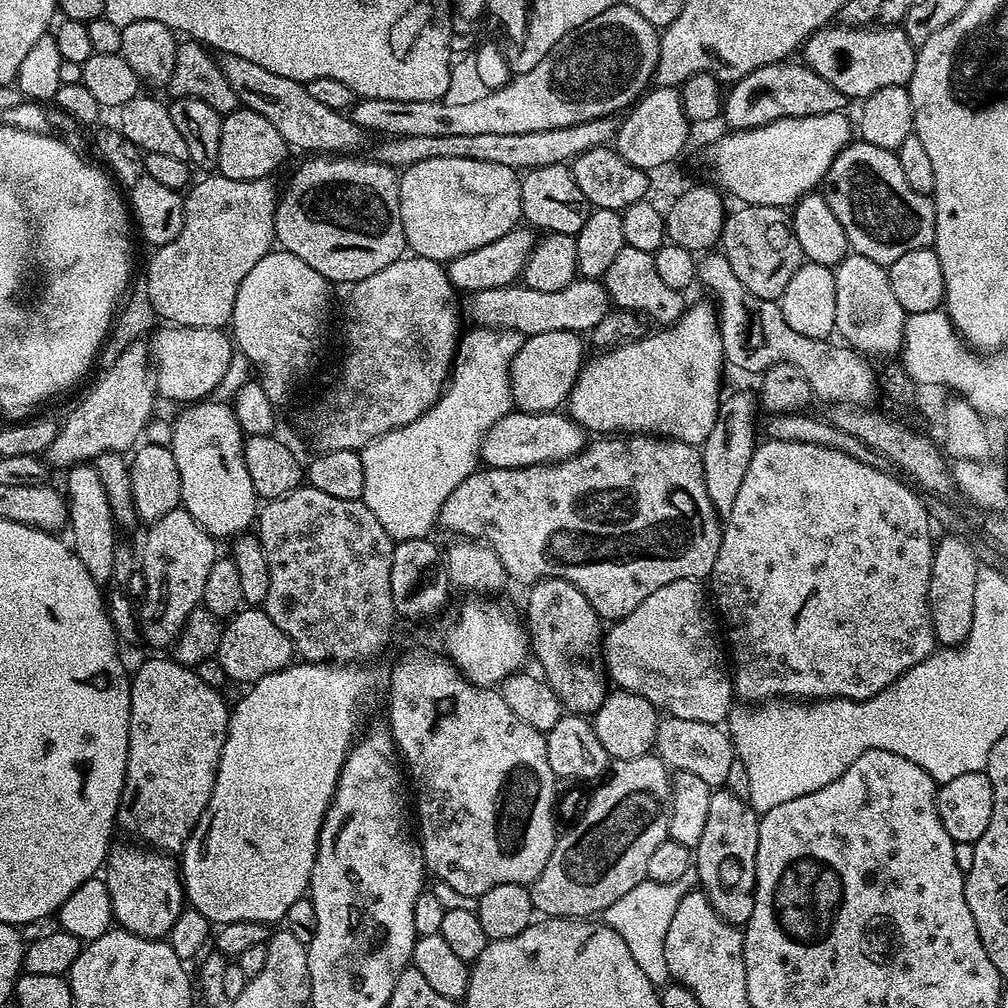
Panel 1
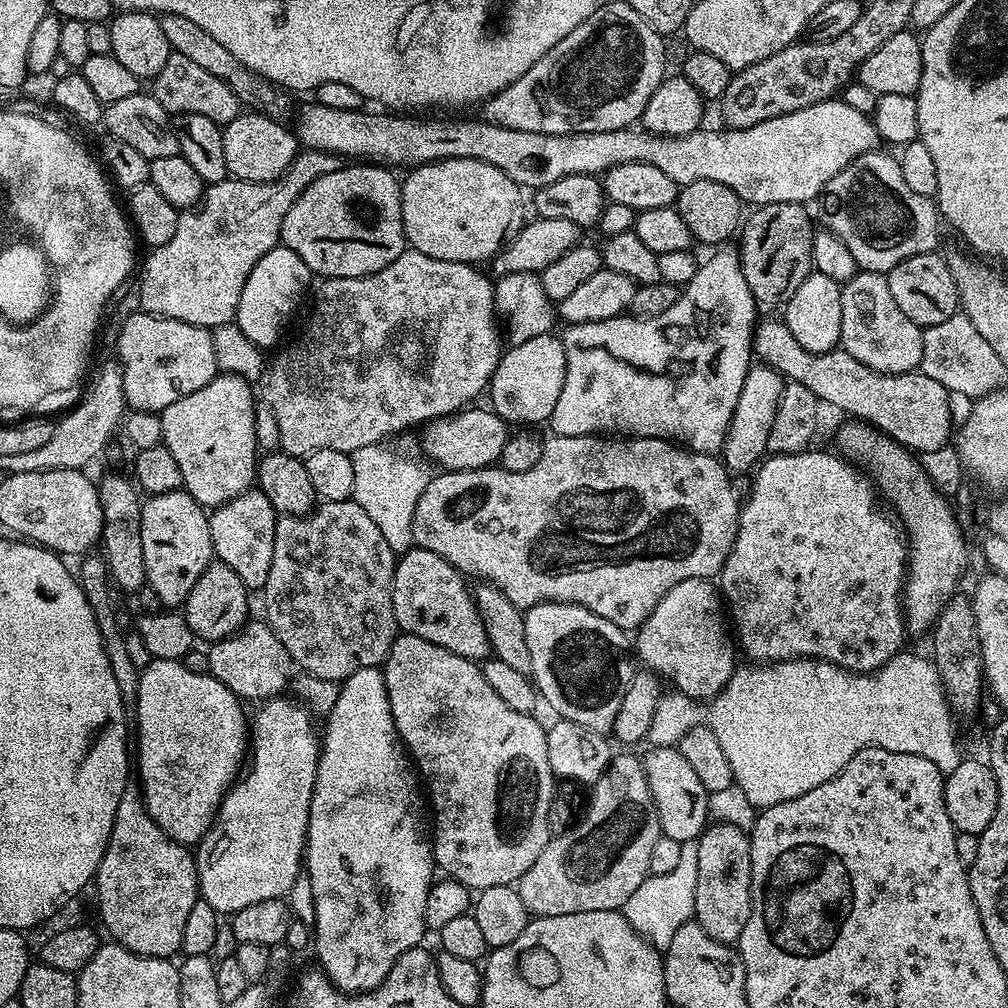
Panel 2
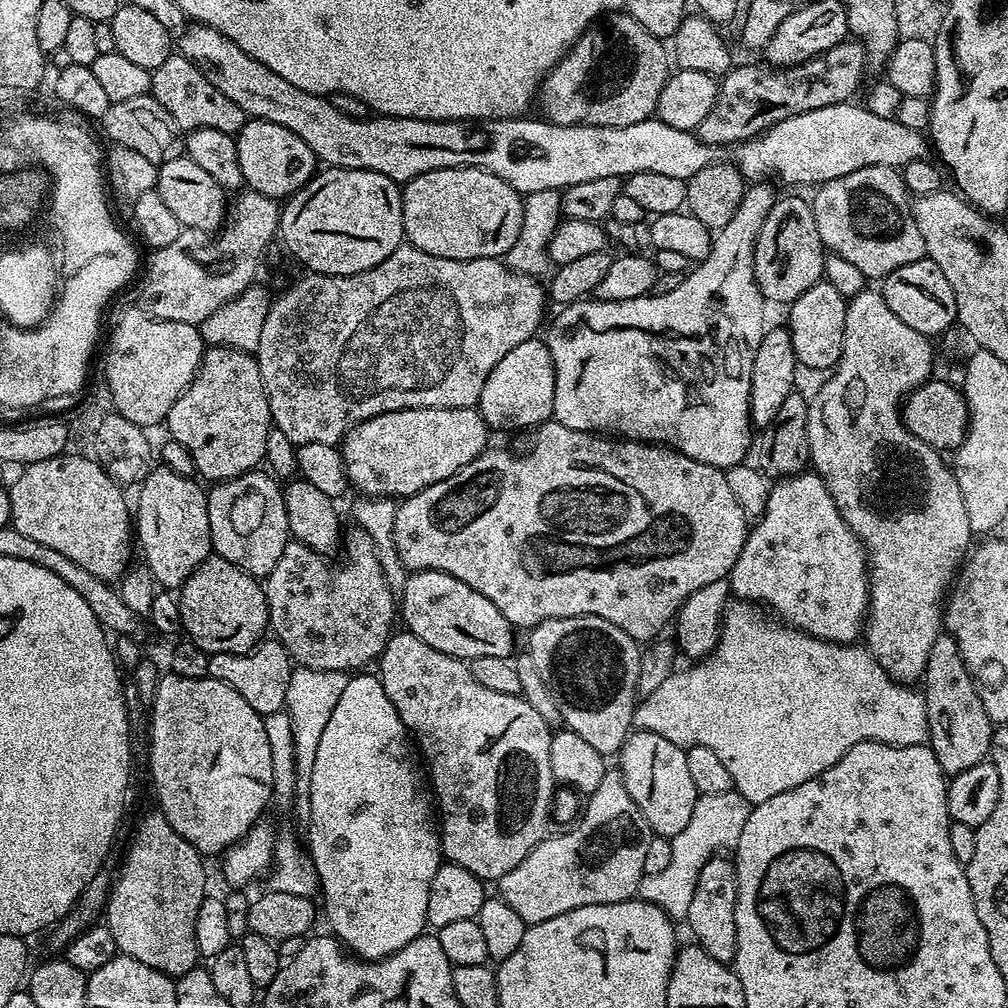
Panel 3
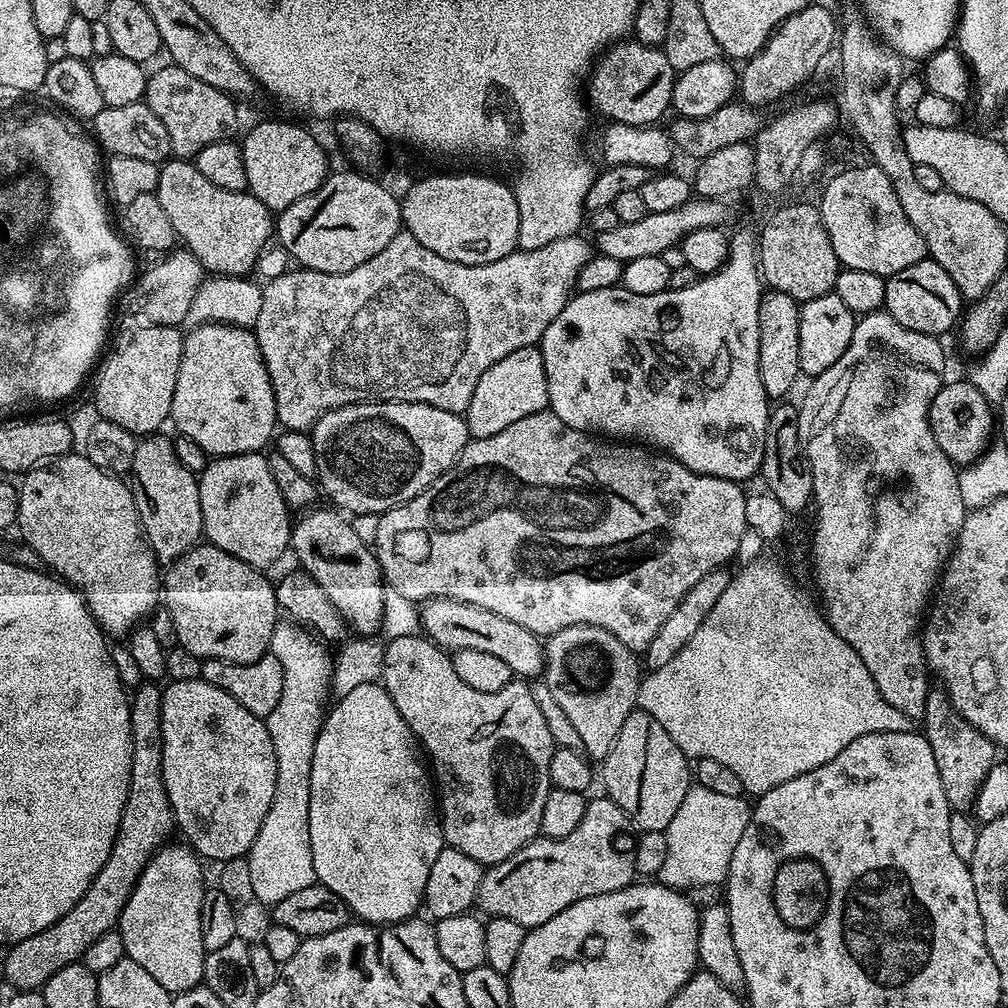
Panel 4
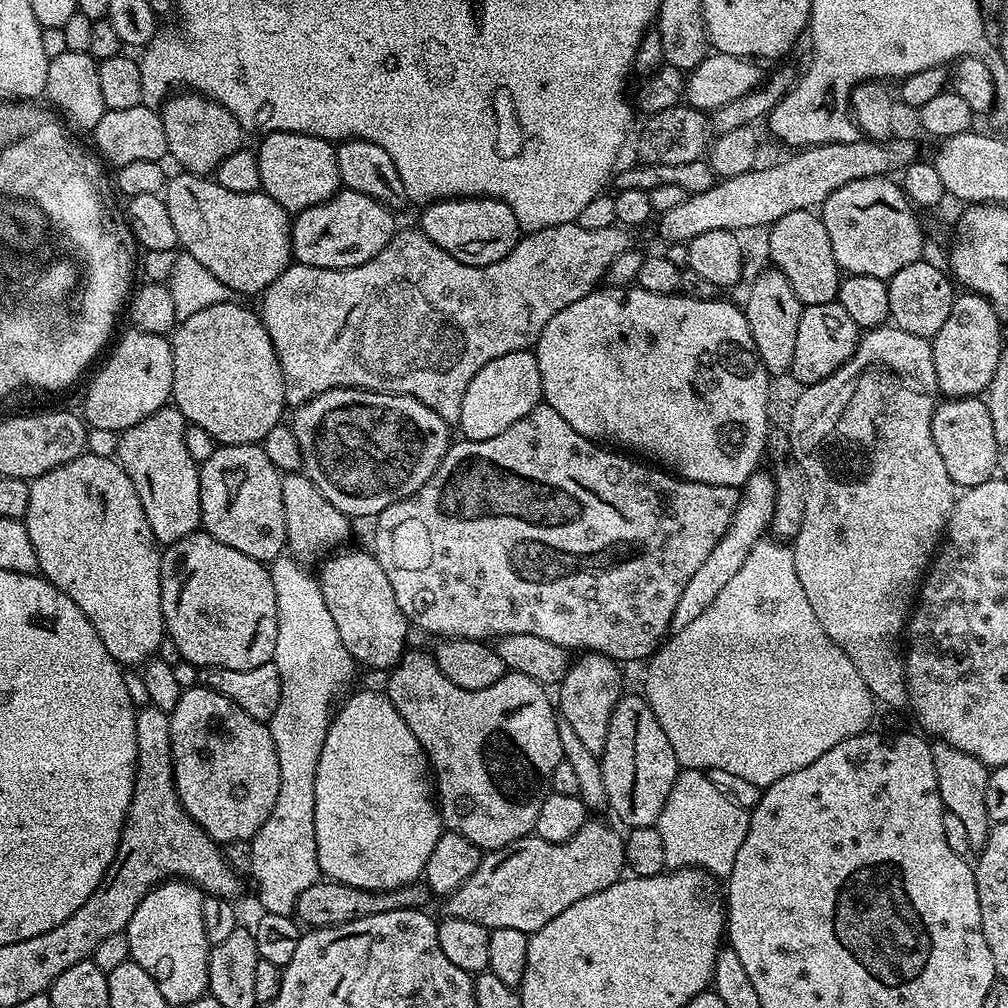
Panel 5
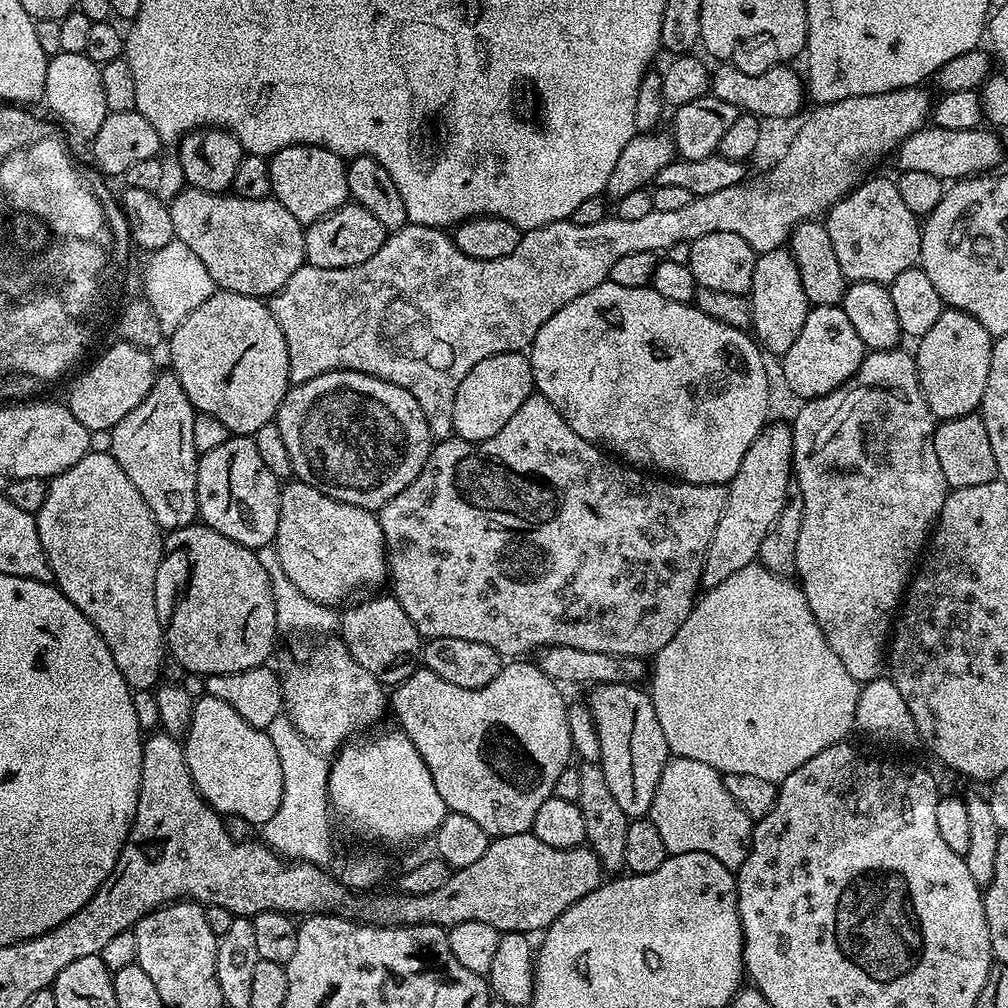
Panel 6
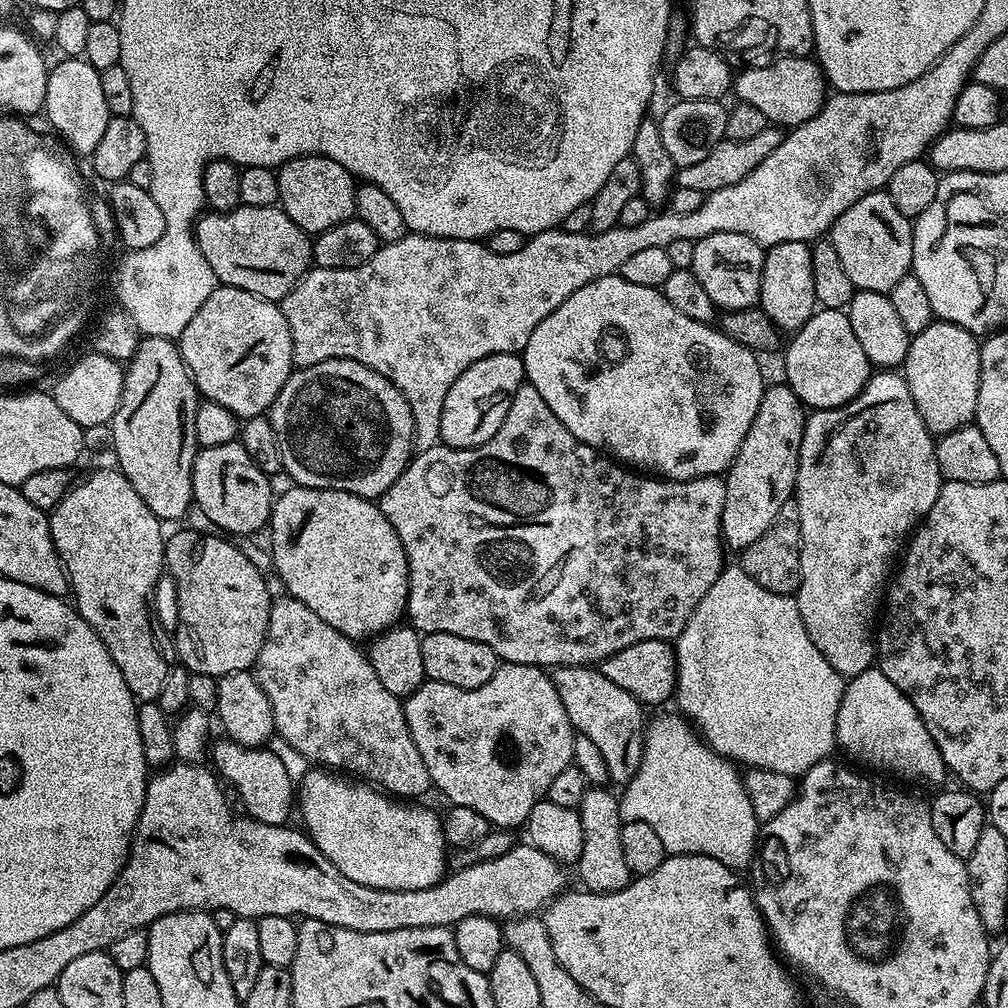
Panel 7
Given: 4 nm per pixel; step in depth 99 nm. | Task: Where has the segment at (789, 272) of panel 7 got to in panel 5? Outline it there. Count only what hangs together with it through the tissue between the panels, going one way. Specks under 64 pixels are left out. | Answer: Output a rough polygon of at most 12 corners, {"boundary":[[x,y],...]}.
{"boundary":[[771,266],[742,300],[773,377],[794,362],[802,305]]}

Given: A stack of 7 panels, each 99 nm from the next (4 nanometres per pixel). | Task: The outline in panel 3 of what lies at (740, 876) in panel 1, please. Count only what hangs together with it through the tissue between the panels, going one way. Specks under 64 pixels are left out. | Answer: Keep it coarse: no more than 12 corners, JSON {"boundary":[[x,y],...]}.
{"boundary":[[736,865],[698,874],[686,917],[710,958],[736,959]]}

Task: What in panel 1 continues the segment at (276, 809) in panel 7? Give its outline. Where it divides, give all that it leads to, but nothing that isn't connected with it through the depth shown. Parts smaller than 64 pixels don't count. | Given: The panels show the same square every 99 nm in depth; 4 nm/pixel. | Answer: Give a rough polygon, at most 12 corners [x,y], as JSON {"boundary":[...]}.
{"boundary":[[190,668],[130,676],[117,825],[184,847],[230,704]]}

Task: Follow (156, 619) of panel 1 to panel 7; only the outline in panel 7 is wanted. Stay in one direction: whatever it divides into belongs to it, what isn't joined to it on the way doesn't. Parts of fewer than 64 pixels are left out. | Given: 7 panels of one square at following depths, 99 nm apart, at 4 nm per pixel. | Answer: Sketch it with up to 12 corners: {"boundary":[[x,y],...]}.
{"boundary":[[164,334],[127,361],[119,471],[161,522],[193,507],[196,384]]}

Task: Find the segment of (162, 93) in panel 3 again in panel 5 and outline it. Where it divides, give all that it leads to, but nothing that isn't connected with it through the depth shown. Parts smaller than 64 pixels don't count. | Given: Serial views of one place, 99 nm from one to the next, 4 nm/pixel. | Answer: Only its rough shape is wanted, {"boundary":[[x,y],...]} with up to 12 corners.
{"boundary":[[191,90],[164,101],[168,156],[211,177],[245,147],[226,106]]}

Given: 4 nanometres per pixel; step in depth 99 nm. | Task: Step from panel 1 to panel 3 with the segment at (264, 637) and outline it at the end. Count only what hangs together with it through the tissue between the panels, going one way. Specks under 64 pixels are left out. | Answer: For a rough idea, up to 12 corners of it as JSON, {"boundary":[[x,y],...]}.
{"boundary":[[275,638],[250,652],[209,655],[263,717],[281,711],[294,661]]}

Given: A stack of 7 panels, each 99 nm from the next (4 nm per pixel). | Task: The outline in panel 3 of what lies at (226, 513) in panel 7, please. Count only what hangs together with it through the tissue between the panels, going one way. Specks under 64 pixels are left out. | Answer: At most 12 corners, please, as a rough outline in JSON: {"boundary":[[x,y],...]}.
{"boundary":[[281,485],[207,489],[212,552],[266,578],[290,533]]}

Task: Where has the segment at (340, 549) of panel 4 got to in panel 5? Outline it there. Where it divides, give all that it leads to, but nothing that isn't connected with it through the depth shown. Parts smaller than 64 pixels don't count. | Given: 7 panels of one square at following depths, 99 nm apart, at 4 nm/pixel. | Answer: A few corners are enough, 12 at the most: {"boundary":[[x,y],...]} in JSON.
{"boundary":[[371,551],[318,581],[357,665],[391,670],[410,625]]}

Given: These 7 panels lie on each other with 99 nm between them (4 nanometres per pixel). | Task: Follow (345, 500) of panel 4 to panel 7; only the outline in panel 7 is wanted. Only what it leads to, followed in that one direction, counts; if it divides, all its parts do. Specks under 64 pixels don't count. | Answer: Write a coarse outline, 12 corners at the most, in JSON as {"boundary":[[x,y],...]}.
{"boundary":[[353,360],[296,368],[270,419],[301,488],[375,501],[416,420]]}

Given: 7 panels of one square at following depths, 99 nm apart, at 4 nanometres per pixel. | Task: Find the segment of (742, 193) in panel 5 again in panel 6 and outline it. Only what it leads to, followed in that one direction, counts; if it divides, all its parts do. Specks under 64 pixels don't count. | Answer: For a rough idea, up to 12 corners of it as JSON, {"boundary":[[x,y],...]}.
{"boundary":[[925,126],[900,141],[900,172],[955,182],[999,169],[1004,148],[984,126]]}

